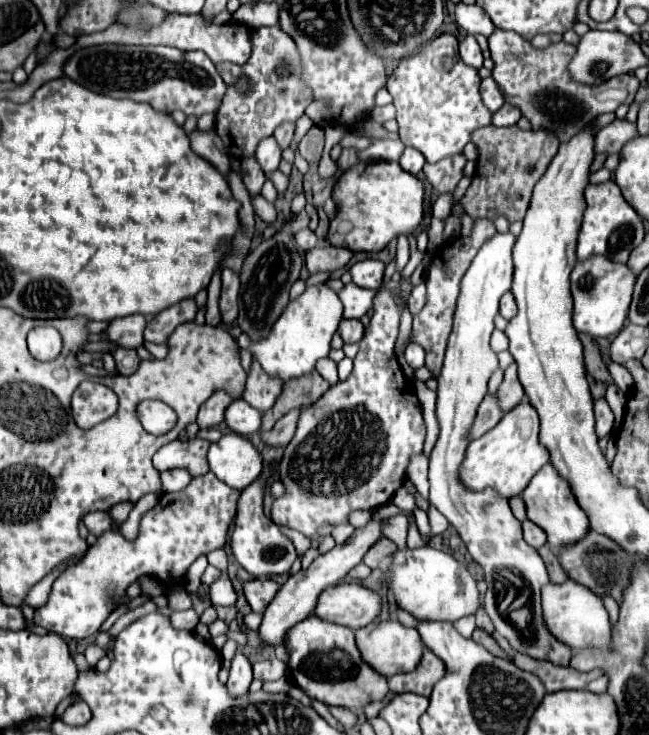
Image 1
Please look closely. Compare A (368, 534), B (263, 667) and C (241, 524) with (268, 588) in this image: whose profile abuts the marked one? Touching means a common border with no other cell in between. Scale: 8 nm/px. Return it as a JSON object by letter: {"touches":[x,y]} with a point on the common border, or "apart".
{"A":{"touches":[271,601]},"B":"apart","C":{"touches":[260,578]}}

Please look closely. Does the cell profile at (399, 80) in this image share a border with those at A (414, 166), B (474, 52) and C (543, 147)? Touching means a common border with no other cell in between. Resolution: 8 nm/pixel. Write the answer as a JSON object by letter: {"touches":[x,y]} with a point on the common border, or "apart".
{"A":{"touches":[418,151]},"B":{"touches":[463,61]},"C":{"touches":[477,129]}}

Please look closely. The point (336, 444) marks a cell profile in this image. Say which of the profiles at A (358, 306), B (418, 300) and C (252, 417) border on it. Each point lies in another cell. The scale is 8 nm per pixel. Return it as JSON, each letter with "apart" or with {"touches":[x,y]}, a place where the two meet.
{"A":{"touches":[373,299]},"B":{"touches":[408,294]},"C":"apart"}

